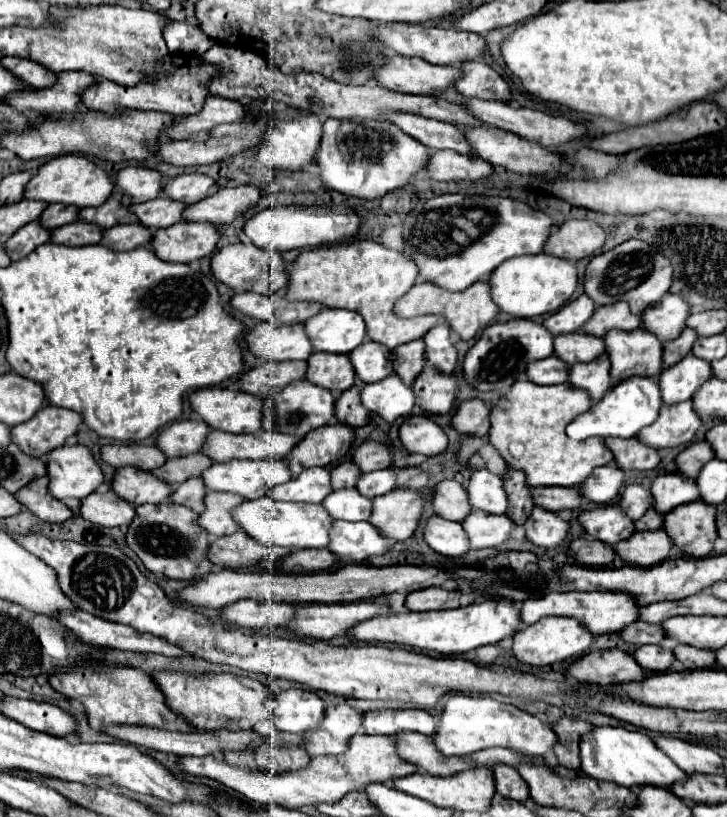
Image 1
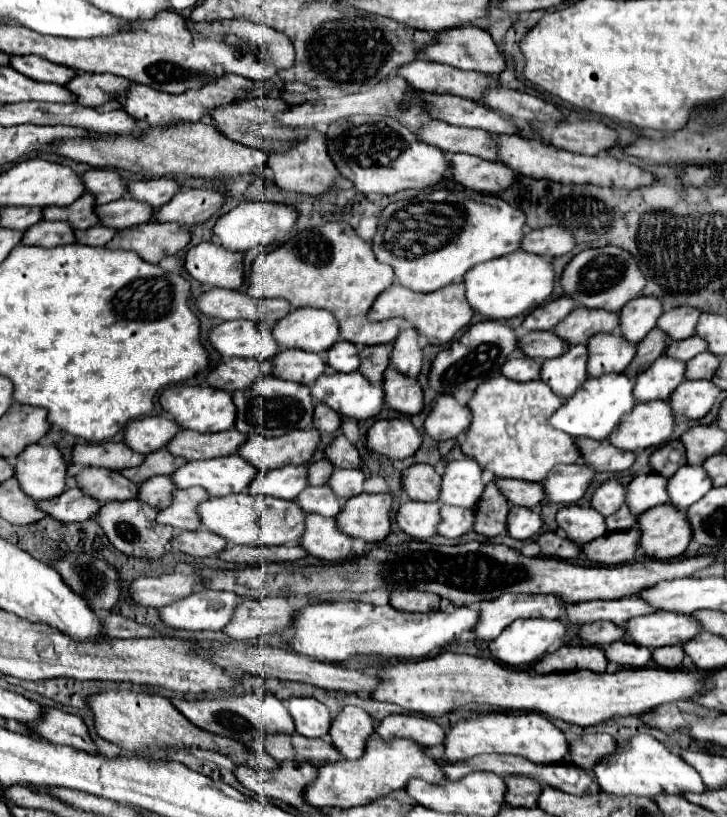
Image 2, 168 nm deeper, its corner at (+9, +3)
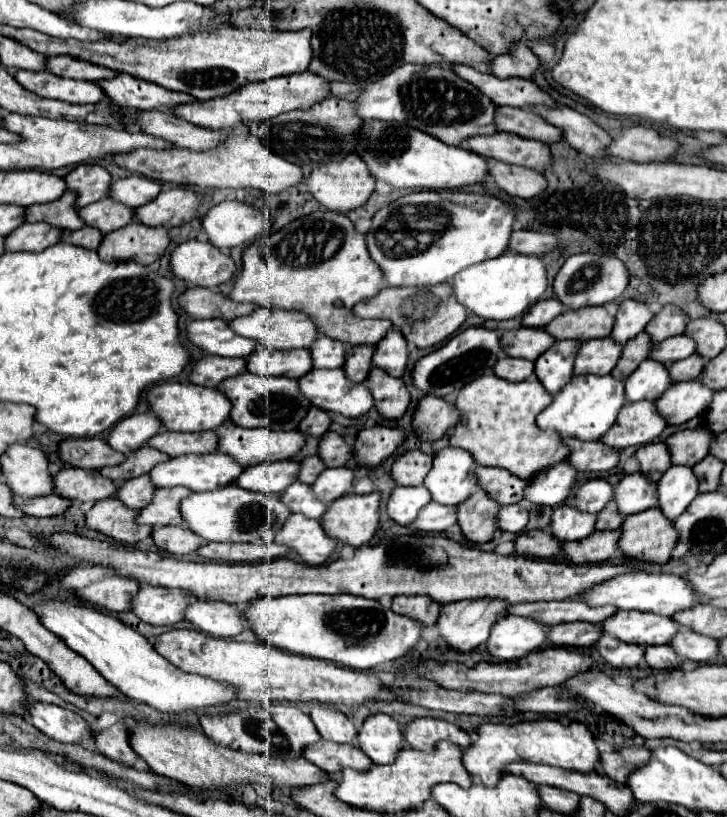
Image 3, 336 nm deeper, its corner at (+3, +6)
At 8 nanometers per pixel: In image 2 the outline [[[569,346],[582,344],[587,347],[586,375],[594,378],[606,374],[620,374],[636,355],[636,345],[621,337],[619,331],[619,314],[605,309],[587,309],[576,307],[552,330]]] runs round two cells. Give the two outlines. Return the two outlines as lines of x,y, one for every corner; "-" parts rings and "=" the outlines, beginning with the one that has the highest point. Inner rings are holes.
576,307
552,330
570,345
587,345
595,334
614,334
619,331
619,314
605,309
=
620,333
614,334
595,334
587,342
586,375
588,378
594,378
606,374
620,374
636,355
636,345
629,343
628,340
621,337

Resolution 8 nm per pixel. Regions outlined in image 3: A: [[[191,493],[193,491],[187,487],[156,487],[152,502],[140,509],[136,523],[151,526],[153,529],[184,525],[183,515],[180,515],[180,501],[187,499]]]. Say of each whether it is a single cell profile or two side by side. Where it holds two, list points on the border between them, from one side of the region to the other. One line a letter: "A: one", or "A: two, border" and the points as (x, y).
A: one

